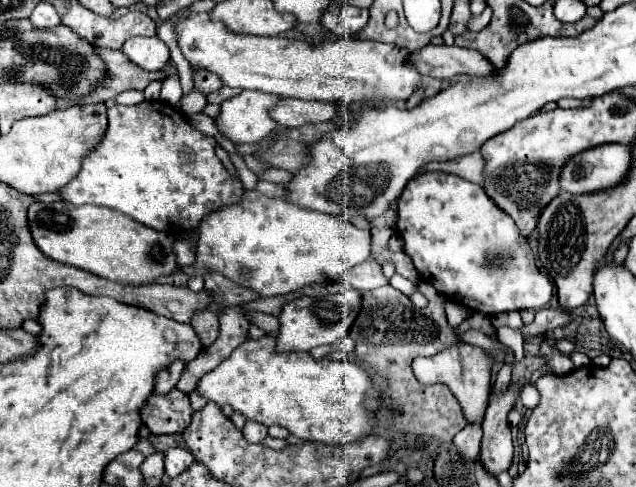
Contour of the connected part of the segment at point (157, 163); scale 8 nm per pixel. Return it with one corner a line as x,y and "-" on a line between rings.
141,101
137,105
115,105
107,111
107,131
97,147
85,155
81,163
81,171
75,179
71,179
57,195
61,201
73,205
101,205
113,211
121,211
135,221
155,229
155,231
169,231
179,233
185,229
197,229
201,217
209,215
211,211
241,201
243,185
239,179
233,179
219,157
215,155
213,137
203,135
201,131
193,129
187,119
161,101

